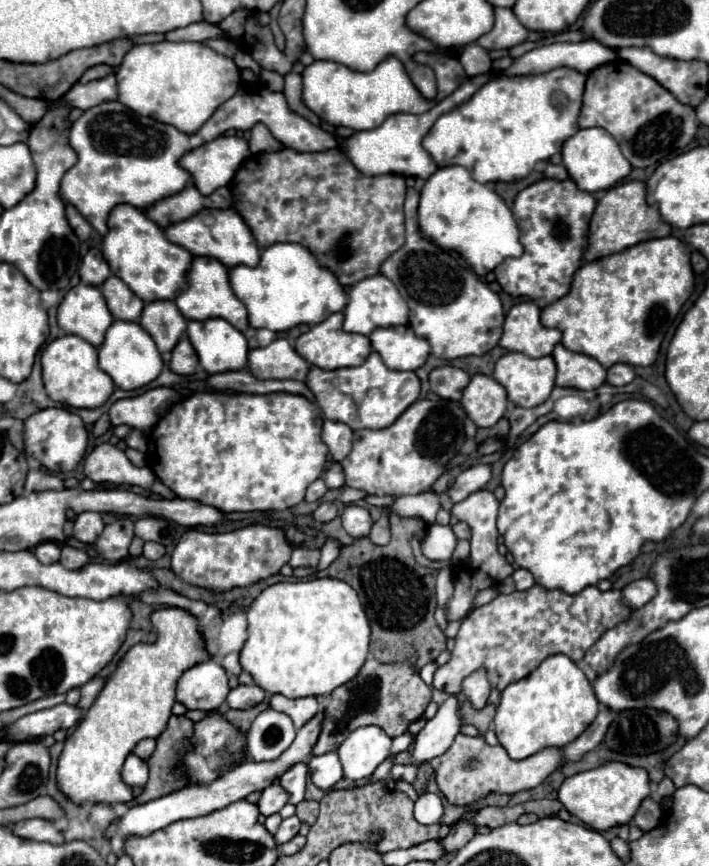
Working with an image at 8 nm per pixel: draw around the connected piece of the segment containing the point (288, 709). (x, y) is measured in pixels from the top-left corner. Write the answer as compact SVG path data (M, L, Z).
M275 694L271 700L271 706L279 712L285 712L293 718L293 724L297 728L301 728L303 724L307 724L315 714L321 712L321 706L317 702L315 696L307 696L307 698L285 698L281 694Z

